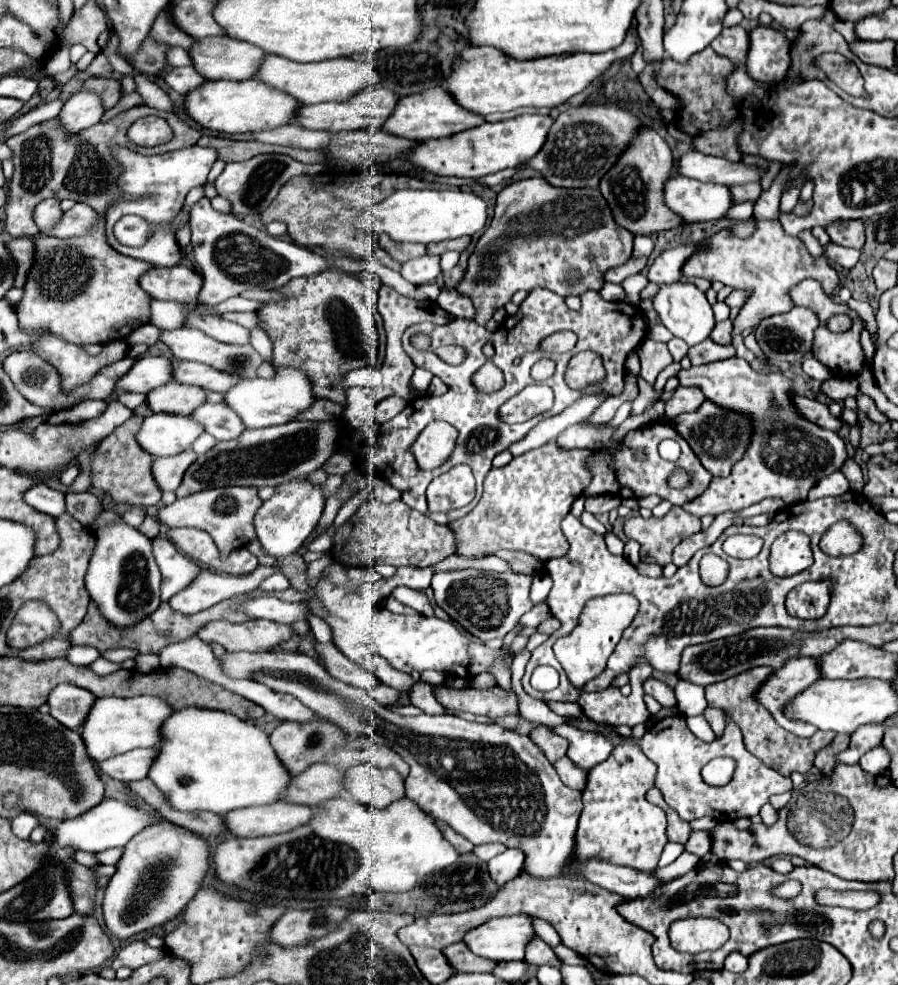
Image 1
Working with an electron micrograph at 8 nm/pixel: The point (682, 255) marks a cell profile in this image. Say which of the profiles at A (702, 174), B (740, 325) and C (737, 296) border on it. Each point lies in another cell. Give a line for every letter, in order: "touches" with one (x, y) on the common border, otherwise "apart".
A: apart
B: touches (693, 255)
C: apart

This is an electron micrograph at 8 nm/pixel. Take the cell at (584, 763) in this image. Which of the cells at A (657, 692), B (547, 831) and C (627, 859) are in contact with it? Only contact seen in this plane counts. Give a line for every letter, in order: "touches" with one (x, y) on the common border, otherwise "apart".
A: apart
B: apart
C: touches (601, 761)

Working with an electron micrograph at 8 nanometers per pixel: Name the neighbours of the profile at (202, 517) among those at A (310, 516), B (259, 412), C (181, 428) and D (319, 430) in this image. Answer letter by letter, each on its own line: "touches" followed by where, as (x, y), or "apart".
A: touches (253, 520)
B: apart
C: apart
D: touches (217, 487)

